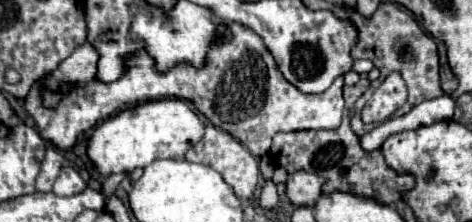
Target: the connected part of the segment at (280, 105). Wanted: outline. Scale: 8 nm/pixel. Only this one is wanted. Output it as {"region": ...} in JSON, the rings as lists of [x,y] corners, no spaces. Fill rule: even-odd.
{"region":[[[234,22],[232,26],[232,42],[226,44],[218,44],[212,46],[208,52],[208,62],[204,68],[192,68],[188,64],[180,64],[176,68],[172,68],[166,74],[158,74],[154,70],[154,62],[146,52],[136,52],[134,56],[130,56],[126,60],[126,72],[118,82],[110,82],[110,84],[102,84],[98,80],[94,80],[96,74],[96,62],[98,62],[98,54],[96,50],[86,42],[82,46],[78,46],[64,62],[60,62],[60,66],[50,72],[50,76],[46,78],[46,86],[56,88],[62,82],[70,82],[76,84],[78,88],[72,90],[54,110],[48,110],[42,106],[40,102],[40,86],[34,84],[30,94],[26,96],[26,110],[28,114],[34,118],[38,132],[44,132],[44,140],[52,142],[52,144],[74,144],[76,136],[94,128],[98,122],[118,114],[120,110],[128,110],[136,104],[144,104],[150,100],[162,100],[162,98],[180,98],[180,100],[188,100],[196,106],[198,112],[202,112],[216,128],[232,134],[236,140],[240,140],[254,156],[266,156],[272,144],[274,134],[278,132],[296,132],[296,130],[330,130],[330,128],[338,128],[342,122],[342,112],[344,112],[344,98],[342,98],[342,78],[334,80],[334,84],[316,96],[304,96],[302,92],[298,92],[298,88],[294,88],[288,80],[284,80],[284,76],[280,74],[272,54],[268,52],[268,48],[264,46],[262,38],[258,34],[252,34],[250,28]]]}

